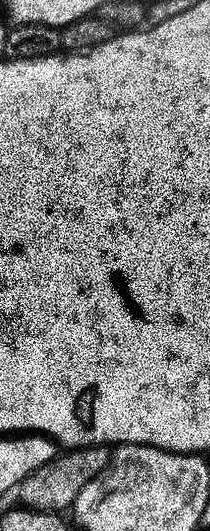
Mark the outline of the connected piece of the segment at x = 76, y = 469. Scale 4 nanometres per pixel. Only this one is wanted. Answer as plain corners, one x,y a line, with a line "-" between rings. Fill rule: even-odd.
82,446
79,450
56,456
48,464
36,468
23,480
20,487
21,505
28,510
45,514
65,515
73,511
76,500
89,485
94,485
104,477
112,467
114,450
105,446

